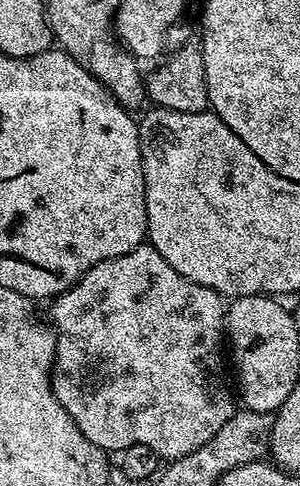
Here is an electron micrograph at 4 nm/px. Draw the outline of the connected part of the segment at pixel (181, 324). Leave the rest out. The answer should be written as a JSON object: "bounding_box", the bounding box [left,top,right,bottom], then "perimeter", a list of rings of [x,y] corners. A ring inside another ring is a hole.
{"bounding_box":[50,241,237,460],"perimeter":[[[144,241],[121,257],[113,257],[93,265],[70,289],[61,295],[54,296],[51,305],[52,320],[50,319],[50,322],[53,324],[56,334],[55,366],[51,368],[51,392],[57,397],[57,401],[61,401],[65,413],[69,413],[69,417],[73,417],[77,429],[81,429],[81,433],[85,433],[85,437],[89,437],[89,441],[93,441],[93,445],[97,445],[103,451],[121,453],[133,445],[145,445],[149,449],[153,449],[160,460],[180,459],[193,453],[193,449],[204,447],[213,437],[213,433],[217,433],[217,429],[221,429],[221,425],[225,425],[225,421],[229,421],[229,417],[235,415],[237,395],[232,384],[231,387],[227,384],[228,368],[227,371],[223,368],[224,296],[205,285],[197,285],[193,281],[189,281],[189,277],[181,277],[181,273],[177,273],[177,269],[173,269],[173,265],[169,265],[169,261],[165,261],[165,257],[161,257],[161,253],[157,253],[157,249],[152,247],[150,242]]]}

